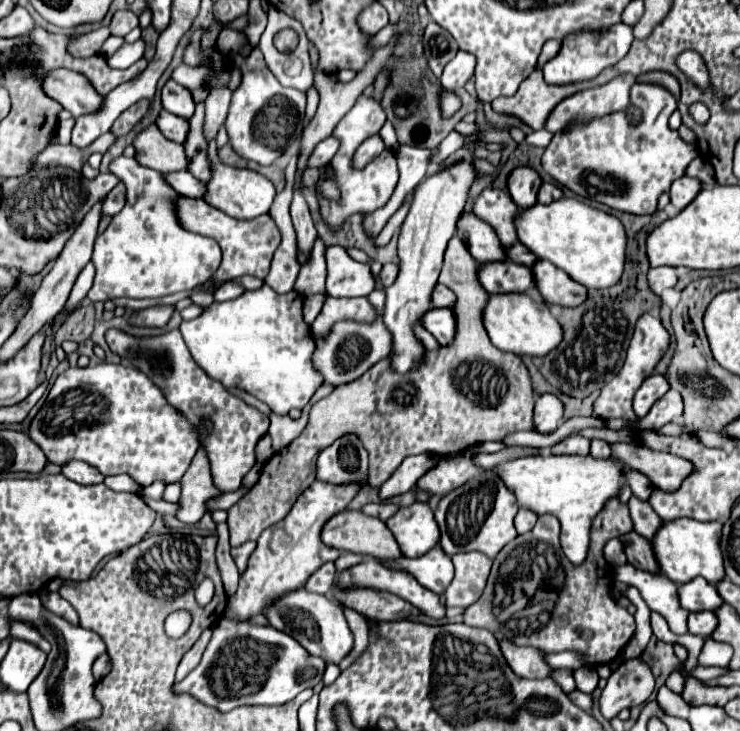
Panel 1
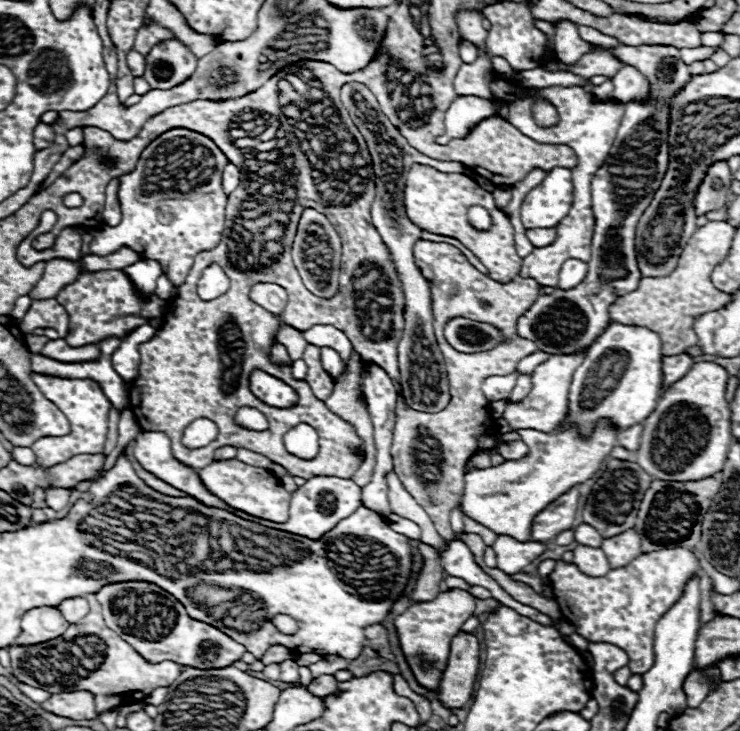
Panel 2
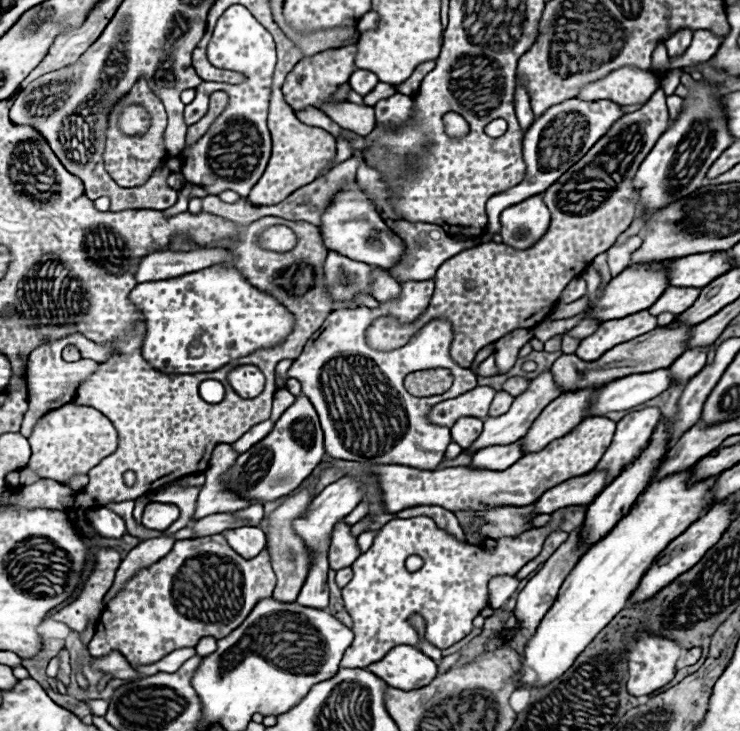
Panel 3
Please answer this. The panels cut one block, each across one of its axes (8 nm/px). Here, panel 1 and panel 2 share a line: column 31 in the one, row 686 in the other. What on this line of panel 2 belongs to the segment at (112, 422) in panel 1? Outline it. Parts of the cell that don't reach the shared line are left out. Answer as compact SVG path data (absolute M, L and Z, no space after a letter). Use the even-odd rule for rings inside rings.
M448 590L448 592L440 592L430 602L420 602L420 604L410 606L404 614L394 618L402 652L408 660L416 680L424 688L438 692L438 682L448 664L450 642L458 634L460 626L472 616L474 608L476 608L474 596L470 596L466 590Z

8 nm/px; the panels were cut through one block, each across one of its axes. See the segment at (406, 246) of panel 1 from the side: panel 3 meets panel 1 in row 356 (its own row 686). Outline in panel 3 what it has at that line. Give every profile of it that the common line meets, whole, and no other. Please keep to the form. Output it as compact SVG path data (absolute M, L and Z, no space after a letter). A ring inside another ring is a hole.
M396 646L382 660L368 666L372 674L398 690L416 690L428 686L436 676L436 662L414 646Z

